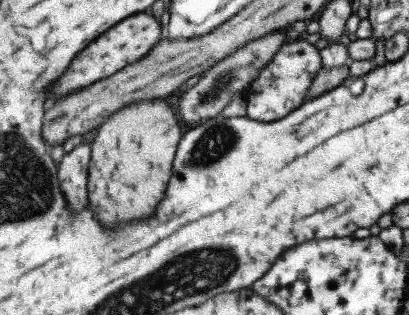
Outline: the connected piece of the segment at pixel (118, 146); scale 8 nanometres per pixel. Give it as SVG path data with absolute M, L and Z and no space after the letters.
M162 97L140 100L123 106L102 121L90 145L91 153L87 170L88 208L94 212L94 218L102 226L118 226L132 218L146 218L154 214L156 204L162 200L172 172L172 158L181 137L180 129L182 128L178 127L167 98Z

